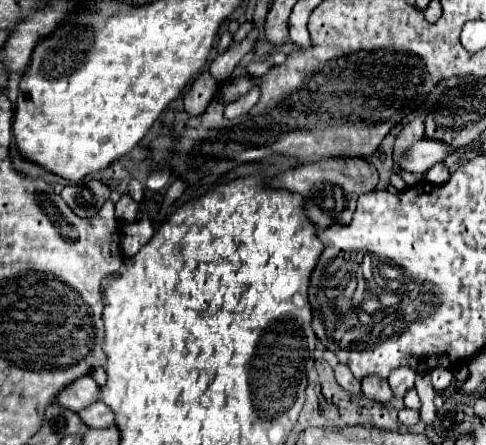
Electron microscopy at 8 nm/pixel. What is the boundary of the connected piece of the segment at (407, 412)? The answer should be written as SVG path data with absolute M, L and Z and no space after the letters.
M401 409L401 411L399 411L399 423L401 423L405 429L413 427L413 425L419 423L419 413L413 411L413 409Z

